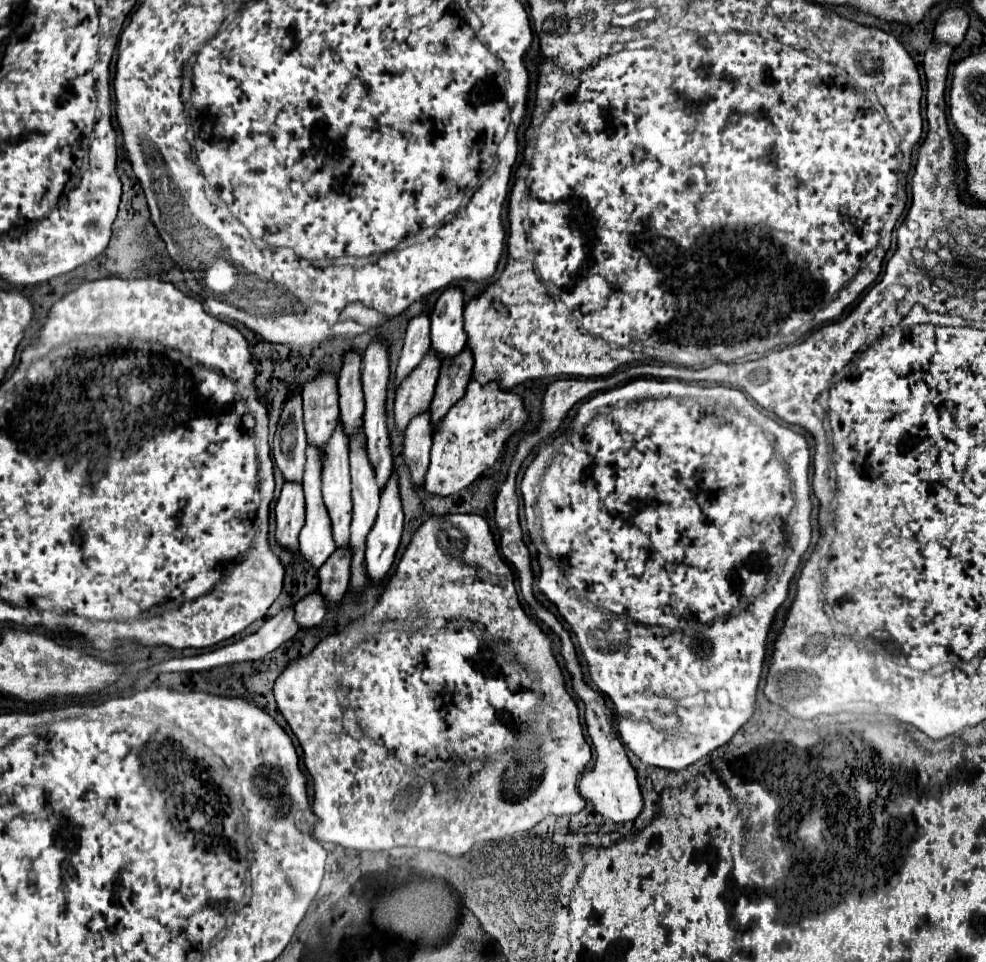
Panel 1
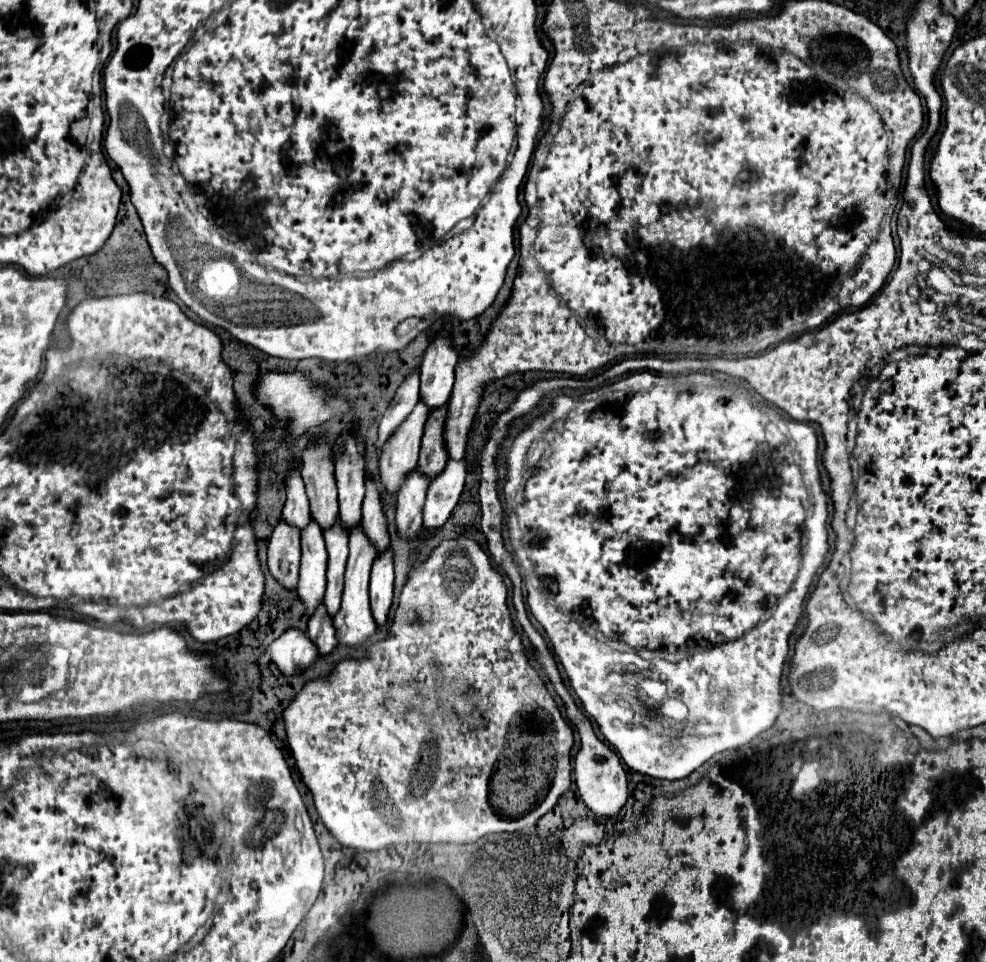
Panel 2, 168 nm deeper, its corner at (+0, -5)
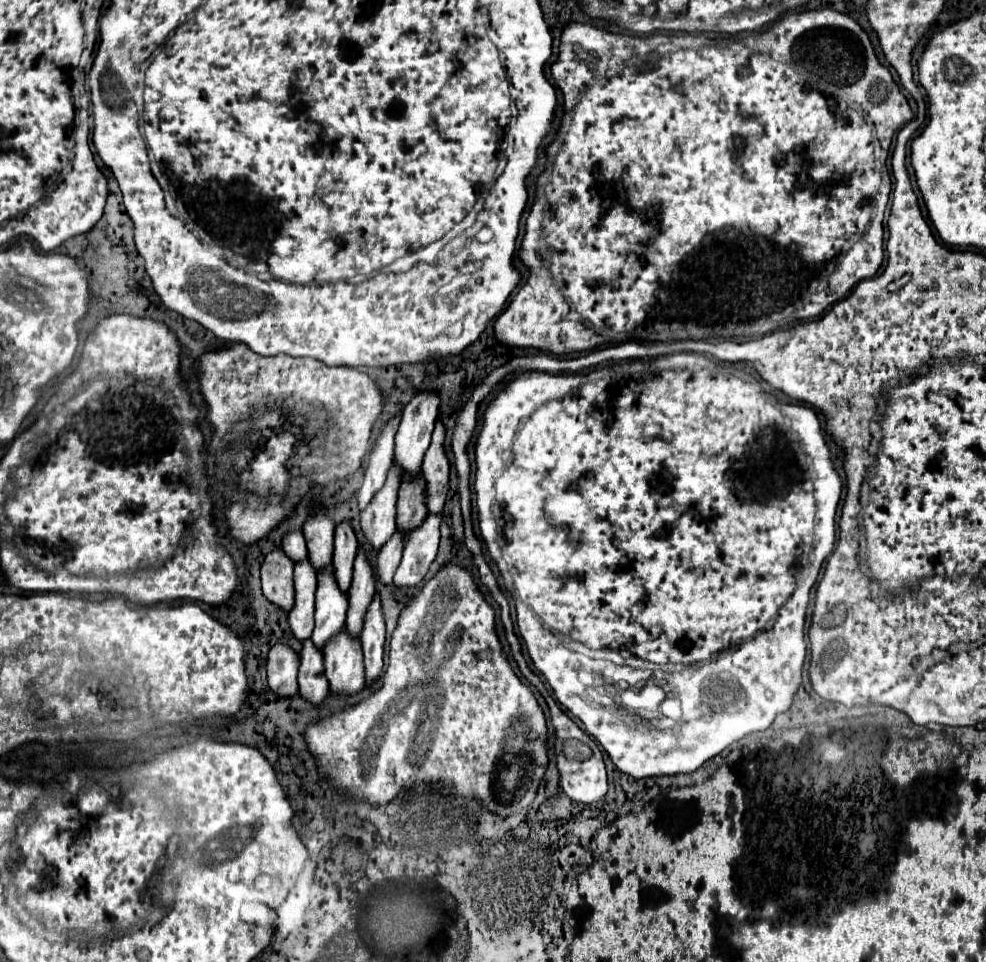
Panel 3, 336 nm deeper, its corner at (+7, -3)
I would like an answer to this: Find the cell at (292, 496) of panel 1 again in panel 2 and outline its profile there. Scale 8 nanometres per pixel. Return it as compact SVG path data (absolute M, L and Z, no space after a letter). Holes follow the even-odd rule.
M284 520L270 536L268 570L280 586L288 590L296 588L300 570L300 530L288 528Z

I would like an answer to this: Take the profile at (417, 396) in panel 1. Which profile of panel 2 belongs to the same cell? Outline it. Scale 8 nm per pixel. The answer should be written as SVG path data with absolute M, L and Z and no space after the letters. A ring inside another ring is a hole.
M418 404L408 416L408 420L392 434L392 438L384 446L378 482L382 490L390 496L396 496L408 472L416 468L424 422L426 422L426 408L424 404Z

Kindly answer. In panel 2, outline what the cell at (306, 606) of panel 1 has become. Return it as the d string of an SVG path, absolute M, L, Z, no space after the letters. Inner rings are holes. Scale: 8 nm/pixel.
M290 628L270 644L270 656L284 676L296 676L304 674L316 662L318 650L306 632Z

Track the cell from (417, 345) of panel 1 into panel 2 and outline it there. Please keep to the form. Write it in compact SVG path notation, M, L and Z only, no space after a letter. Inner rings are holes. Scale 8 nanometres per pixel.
M418 372L410 374L406 378L406 382L396 390L394 400L390 402L390 406L386 408L384 416L378 422L378 442L376 442L376 458L380 458L382 446L386 444L388 436L392 436L392 432L396 432L396 428L400 428L400 424L410 416L410 412L414 410L414 406L420 402L418 396L418 388L420 388L420 378Z

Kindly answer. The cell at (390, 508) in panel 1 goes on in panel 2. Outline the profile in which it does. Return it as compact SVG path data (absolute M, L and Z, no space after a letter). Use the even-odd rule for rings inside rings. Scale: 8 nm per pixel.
M392 550L384 552L374 560L370 576L370 608L378 626L384 626L392 606L392 588L394 588L394 566Z

